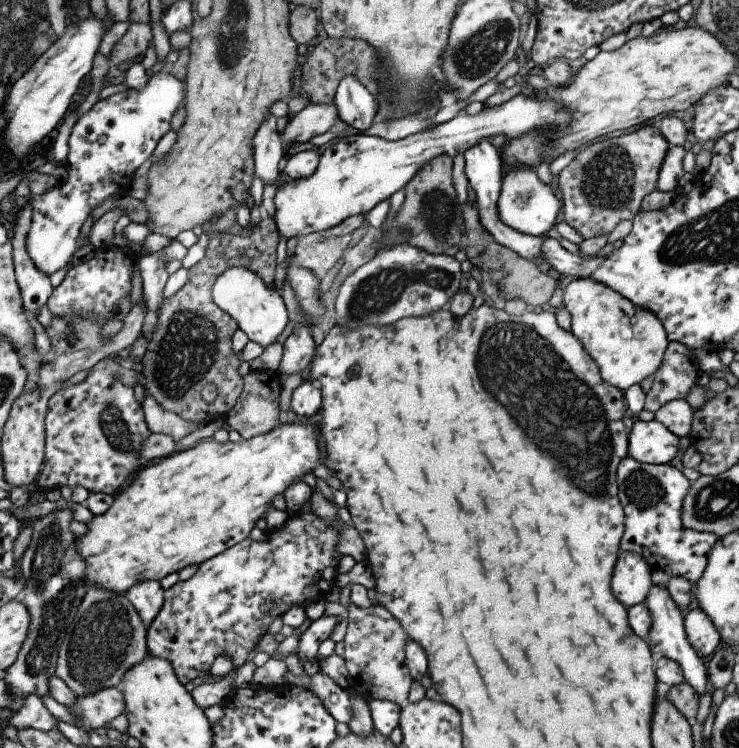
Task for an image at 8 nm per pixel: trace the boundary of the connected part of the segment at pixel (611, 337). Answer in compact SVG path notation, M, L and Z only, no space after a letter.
M590 277L572 280L564 291L563 303L571 314L570 331L582 341L589 356L598 365L601 377L608 384L626 391L632 384L642 382L659 369L669 340L664 325L655 314L636 306L630 299L624 298L624 295Z

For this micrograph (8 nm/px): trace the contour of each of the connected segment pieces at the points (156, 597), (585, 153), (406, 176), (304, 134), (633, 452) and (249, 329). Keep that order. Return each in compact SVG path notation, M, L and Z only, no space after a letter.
M140 581L132 585L124 595L134 605L139 619L148 628L164 604L164 593L165 590L158 581Z
M651 125L578 152L556 176L564 220L584 239L606 237L622 220L633 220L642 198L657 189L657 176L669 148L660 129Z
M524 92L516 95L508 102L500 106L484 108L478 114L467 115L466 111L460 111L452 120L439 123L434 128L414 133L399 141L387 141L377 136L365 134L350 135L343 140L335 139L319 149L320 160L315 173L308 178L301 178L298 181L285 179L285 183L280 187L274 196L275 215L279 238L290 240L299 236L306 236L312 233L325 232L327 229L335 227L344 222L350 216L366 213L372 210L380 201L390 198L396 190L405 188L407 182L420 170L421 166L428 164L433 158L448 155L454 158L457 154L465 154L472 145L492 136L504 134L509 139L521 137L523 134L532 131L541 133L559 133L571 124L571 111L563 106L556 99L538 99L530 93Z
M311 102L296 116L289 119L279 135L287 148L293 142L298 144L299 149L302 144L307 146L316 136L330 130L336 119L339 119L339 114L333 102L329 105Z
M635 418L628 437L628 454L641 463L663 465L678 452L679 437L661 422Z
M230 267L215 280L211 290L213 301L226 311L238 323L249 340L255 341L264 348L276 342L278 336L290 322L288 311L281 295L274 286L267 285L255 272L246 267Z

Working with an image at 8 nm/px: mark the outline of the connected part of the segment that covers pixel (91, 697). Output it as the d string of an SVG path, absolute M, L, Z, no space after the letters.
M116 687L103 688L97 693L77 697L77 702L67 710L77 718L77 726L92 731L124 714L124 695Z

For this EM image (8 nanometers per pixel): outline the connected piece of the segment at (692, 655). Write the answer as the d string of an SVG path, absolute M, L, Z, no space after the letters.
M653 584L645 596L644 604L650 611L652 622L650 630L648 631L649 636L643 639L649 643L651 652L678 661L682 667L685 682L693 686L694 690L699 692L700 695L710 690L708 661L700 658L696 650L694 650L692 645L688 642L681 610L673 601L667 587Z

